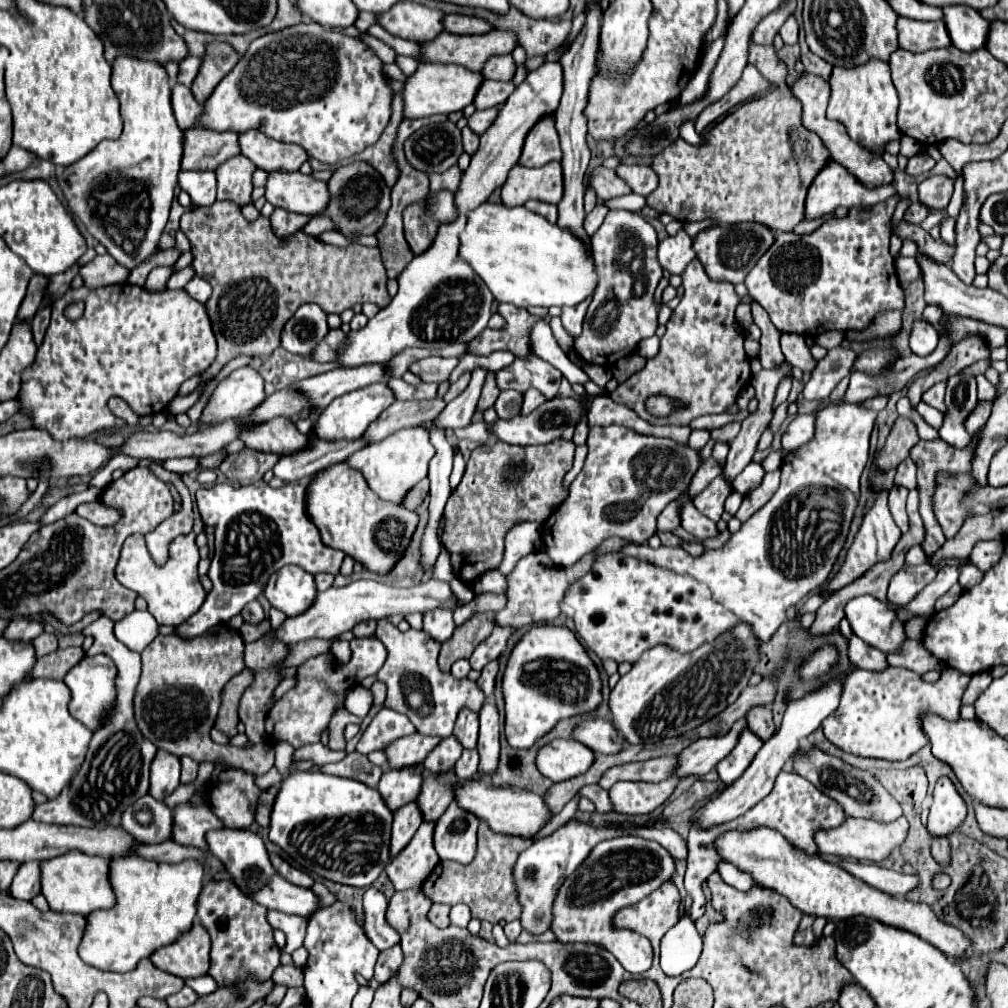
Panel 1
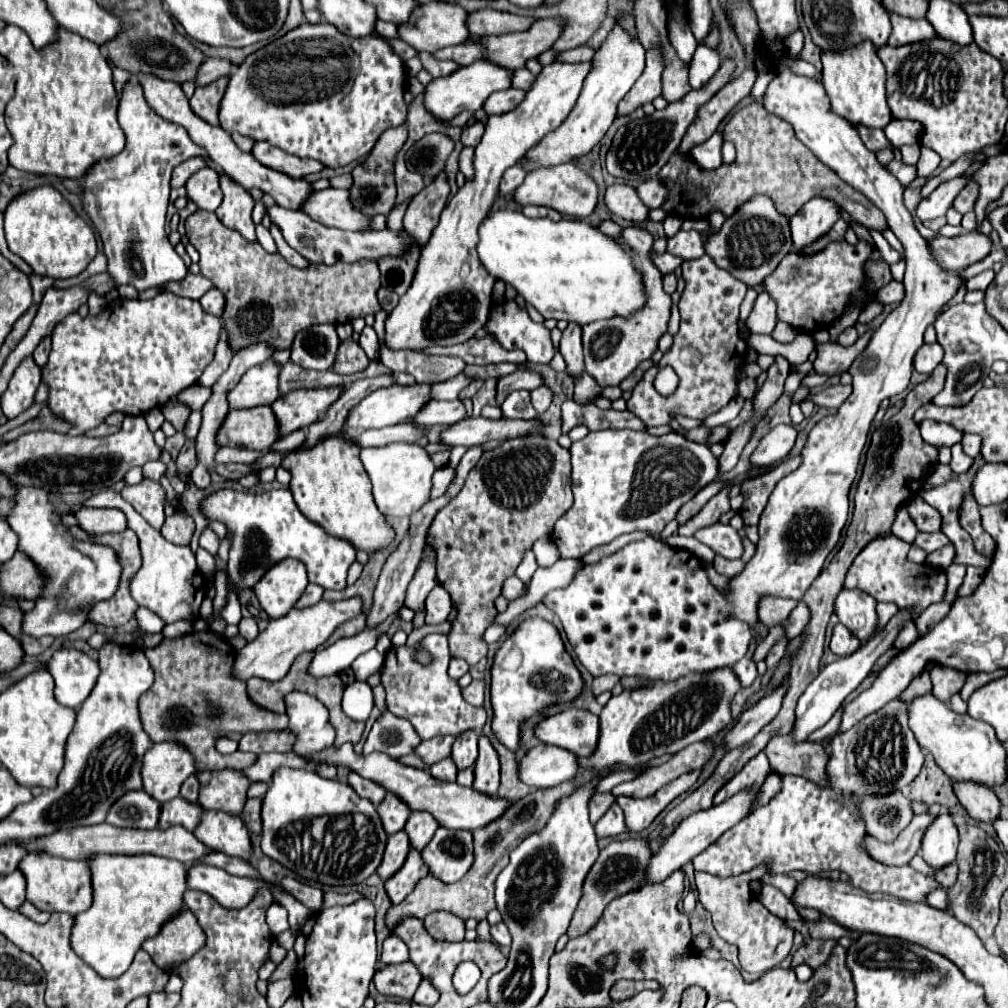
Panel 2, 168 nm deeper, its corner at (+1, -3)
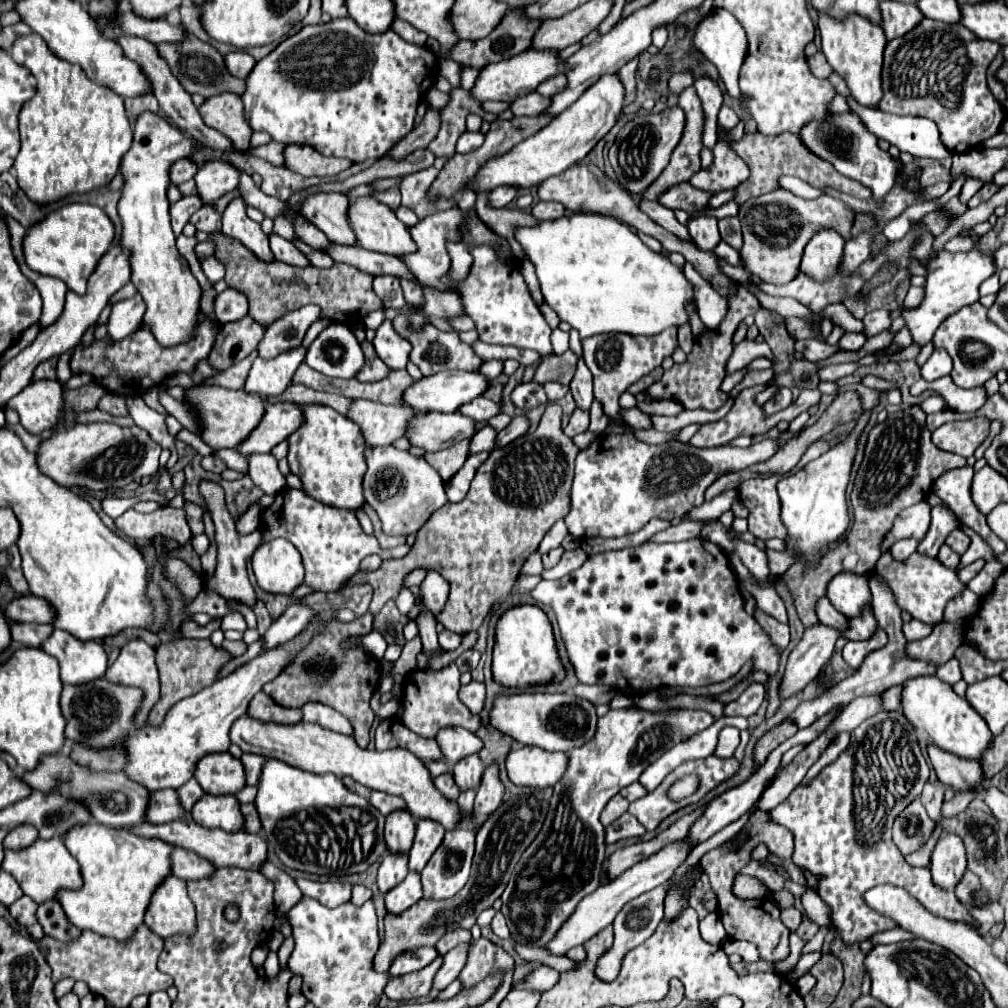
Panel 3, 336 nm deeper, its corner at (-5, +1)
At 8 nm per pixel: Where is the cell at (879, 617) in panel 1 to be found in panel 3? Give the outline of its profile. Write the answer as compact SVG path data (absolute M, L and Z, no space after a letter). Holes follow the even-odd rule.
M839 572L839 576L827 584L827 598L843 616L859 616L863 604L871 600L867 576Z

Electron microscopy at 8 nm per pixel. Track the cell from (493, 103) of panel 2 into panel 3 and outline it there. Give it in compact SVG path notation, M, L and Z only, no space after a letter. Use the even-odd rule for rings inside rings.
M531 92L527 96L521 96L519 100L511 102L511 110L515 116L539 116L545 112L551 104L551 98L543 98L537 92Z

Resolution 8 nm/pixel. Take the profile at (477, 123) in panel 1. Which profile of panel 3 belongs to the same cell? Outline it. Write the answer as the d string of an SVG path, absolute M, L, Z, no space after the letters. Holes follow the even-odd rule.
M463 132L457 142L457 152L467 154L467 152L479 148L483 144L483 140L485 140L485 136L481 132Z

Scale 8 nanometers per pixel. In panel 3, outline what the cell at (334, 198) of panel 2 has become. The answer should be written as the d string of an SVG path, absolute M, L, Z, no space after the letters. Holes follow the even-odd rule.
M373 196L357 198L357 202L353 202L349 206L349 222L357 234L359 246L363 246L367 250L375 250L381 254L397 256L397 258L415 252L415 242L409 236L409 226L405 226L401 220L397 220L395 212L389 206L377 202Z

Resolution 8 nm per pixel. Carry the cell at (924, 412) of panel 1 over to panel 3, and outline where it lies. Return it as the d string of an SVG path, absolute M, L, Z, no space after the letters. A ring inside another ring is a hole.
M983 416L965 422L949 422L933 432L933 442L939 450L969 458L979 448L979 444L987 438L989 426L991 420Z

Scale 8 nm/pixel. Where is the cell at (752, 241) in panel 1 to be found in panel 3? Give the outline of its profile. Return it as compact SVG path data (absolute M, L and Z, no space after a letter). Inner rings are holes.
M775 190L757 198L749 198L741 210L739 220L743 226L743 248L741 256L745 260L745 268L759 276L769 284L787 284L799 274L799 262L803 256L803 248L811 240L811 236L823 228L837 230L845 240L851 240L851 226L855 222L855 212L837 198L827 194L805 200L795 196L789 190Z

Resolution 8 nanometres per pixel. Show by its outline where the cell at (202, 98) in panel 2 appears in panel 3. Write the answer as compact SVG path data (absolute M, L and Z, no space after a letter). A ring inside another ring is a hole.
M225 92L215 98L207 98L199 108L199 114L207 126L219 130L231 140L233 150L249 152L253 130L245 120L243 102L239 96Z

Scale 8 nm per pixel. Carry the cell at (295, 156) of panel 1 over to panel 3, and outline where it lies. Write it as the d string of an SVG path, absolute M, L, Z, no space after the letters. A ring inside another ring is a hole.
M291 144L285 150L285 162L287 168L303 174L303 176L337 176L339 172L347 170L353 162L343 158L331 158L323 156L315 148L309 148L307 144Z

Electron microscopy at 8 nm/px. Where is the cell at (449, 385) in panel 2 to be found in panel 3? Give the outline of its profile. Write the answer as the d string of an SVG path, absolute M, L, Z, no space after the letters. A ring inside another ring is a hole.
M489 360L483 362L479 371L487 378L497 378L503 372L503 362L501 360Z

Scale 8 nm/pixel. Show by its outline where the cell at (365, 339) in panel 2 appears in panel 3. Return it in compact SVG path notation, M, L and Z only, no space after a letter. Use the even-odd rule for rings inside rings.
M385 320L379 328L377 328L377 336L373 340L373 346L377 350L377 356L391 368L391 370L401 370L405 368L405 364L409 362L409 352L411 352L411 344L407 342L407 338L399 336L393 330L393 322Z

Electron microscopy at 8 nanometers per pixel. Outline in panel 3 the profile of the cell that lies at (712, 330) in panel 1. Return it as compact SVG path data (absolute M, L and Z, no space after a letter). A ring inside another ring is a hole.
M743 286L737 290L737 294L733 294L729 298L729 312L725 316L725 320L721 322L719 330L717 332L705 332L701 338L697 338L695 346L693 346L693 352L687 356L687 362L685 364L675 364L671 370L667 370L663 374L663 378L653 384L647 392L653 396L653 398L663 398L663 400L677 400L681 402L685 408L703 408L703 410L717 410L721 408L725 402L727 402L727 394L719 390L723 378L725 378L725 364L727 364L727 358L731 356L733 352L733 344L731 344L731 338L733 338L733 332L737 330L739 322L745 318L745 316L753 316L757 310L759 310L759 302L753 294L749 294Z

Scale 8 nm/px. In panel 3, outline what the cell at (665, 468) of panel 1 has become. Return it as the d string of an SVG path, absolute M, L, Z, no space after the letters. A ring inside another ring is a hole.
M633 434L599 436L577 456L571 510L565 516L565 524L575 538L585 540L593 536L609 538L637 532L649 518L663 518L669 522L681 520L691 508L705 502L703 494L715 478L769 460L775 452L777 440L771 438L763 438L749 448L693 448L675 440L661 446L649 446L639 442Z

